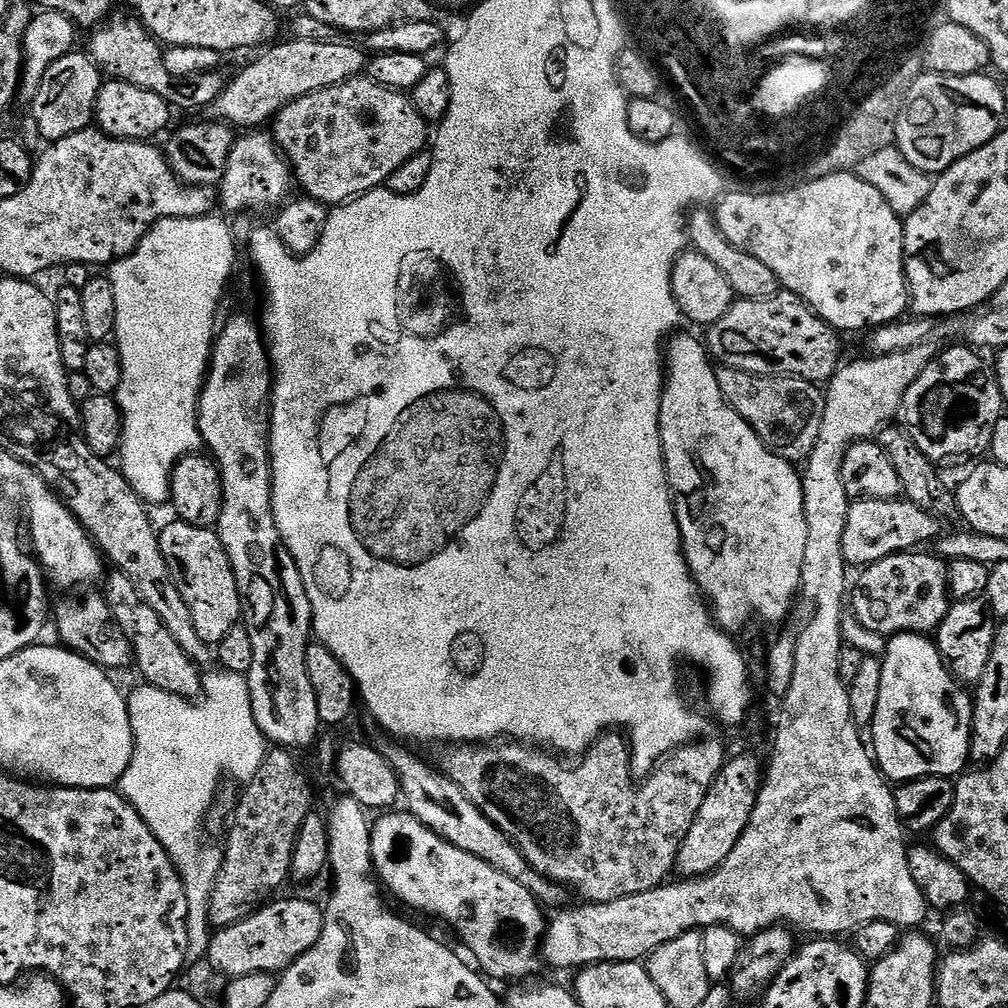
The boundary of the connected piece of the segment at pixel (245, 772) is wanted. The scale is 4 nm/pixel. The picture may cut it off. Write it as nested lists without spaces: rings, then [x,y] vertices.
[[[215,671],[209,676],[207,673],[199,702],[183,700],[180,696],[151,686],[136,688],[126,696],[136,748],[132,751],[132,761],[118,788],[124,799],[134,806],[134,810],[138,810],[140,817],[162,842],[168,857],[176,863],[176,869],[180,871],[185,882],[211,882],[218,878],[224,854],[221,845],[215,844],[208,837],[208,832],[204,829],[204,819],[216,800],[216,791],[219,790],[224,776],[233,776],[234,779],[240,780],[239,782],[247,782],[260,769],[266,755],[266,741],[260,733],[258,722],[245,709],[245,705],[250,705],[247,675]]]

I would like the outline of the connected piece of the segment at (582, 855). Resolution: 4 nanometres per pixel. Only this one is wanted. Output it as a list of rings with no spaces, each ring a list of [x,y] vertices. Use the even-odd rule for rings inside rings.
[[[616,730],[596,739],[578,762],[565,762],[551,751],[523,742],[485,742],[437,747],[434,766],[455,782],[466,798],[519,846],[537,872],[567,886],[575,895],[577,892],[585,896],[582,897],[585,901],[605,904],[659,888],[671,877],[668,875],[673,875],[678,850],[686,834],[690,834],[690,826],[694,826],[694,818],[698,818],[698,809],[706,802],[706,794],[726,759],[723,742],[708,739],[679,748],[637,788],[629,741]]]

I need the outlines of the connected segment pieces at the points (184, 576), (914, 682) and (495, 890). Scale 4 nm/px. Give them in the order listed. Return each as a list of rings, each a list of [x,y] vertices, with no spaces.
[[[179,518],[173,521],[159,529],[162,554],[186,606],[190,606],[190,618],[194,618],[198,638],[210,646],[219,646],[222,638],[232,633],[232,627],[242,620],[240,587],[232,563],[213,529],[199,528]]]
[[[900,632],[897,636],[891,637],[888,641],[888,649],[885,650],[882,657],[884,665],[882,666],[882,690],[878,694],[878,714],[874,714],[870,731],[872,731],[872,740],[870,739],[870,748],[874,753],[874,759],[884,774],[884,779],[889,782],[895,782],[902,785],[908,780],[917,780],[918,778],[926,778],[927,776],[946,776],[956,778],[965,771],[966,765],[969,763],[970,757],[970,738],[972,737],[972,702],[973,693],[968,692],[963,683],[952,675],[952,671],[948,665],[944,663],[944,659],[940,656],[940,650],[936,647],[935,639],[929,638],[927,635],[919,632]]]
[[[388,810],[377,816],[380,817],[377,820],[375,817],[372,824],[372,867],[381,885],[389,893],[392,891],[414,911],[425,912],[426,915],[449,924],[460,935],[461,942],[472,951],[471,959],[478,965],[479,971],[493,981],[524,982],[527,976],[534,975],[542,967],[545,909],[536,895],[522,886],[522,882],[502,874],[502,870],[494,870],[494,866],[482,862],[482,858],[474,858],[474,854],[458,850],[458,846],[434,834],[434,830],[418,822],[418,818],[414,818],[407,810]]]

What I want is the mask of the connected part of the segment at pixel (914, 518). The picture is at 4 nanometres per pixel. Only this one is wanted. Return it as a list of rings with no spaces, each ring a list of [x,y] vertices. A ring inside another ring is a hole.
[[[903,498],[854,500],[848,505],[846,534],[842,534],[842,550],[848,565],[867,566],[899,552],[911,552],[921,546],[931,545],[941,535],[940,527],[942,524],[937,517]]]

